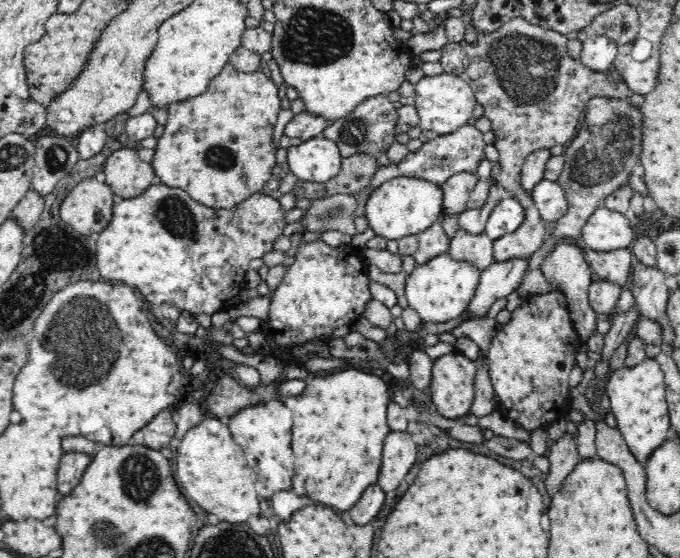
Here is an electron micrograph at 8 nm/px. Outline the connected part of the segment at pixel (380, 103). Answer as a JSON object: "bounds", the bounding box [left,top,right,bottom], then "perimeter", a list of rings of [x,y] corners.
{"bounds":[321,95,398,165],"perimeter":[[[386,95],[373,96],[361,102],[349,116],[329,124],[321,136],[333,140],[339,146],[343,158],[357,154],[370,154],[376,157],[381,165],[382,158],[386,158],[386,150],[395,142],[398,120],[398,110]]]}

